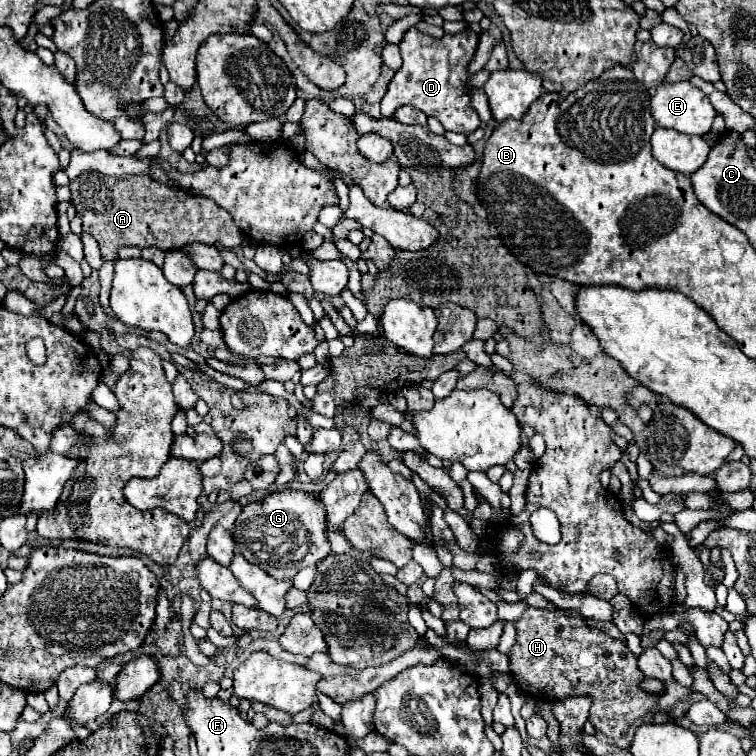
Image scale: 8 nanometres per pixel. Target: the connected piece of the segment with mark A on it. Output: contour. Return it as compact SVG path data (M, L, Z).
M84 172L70 182L70 192L76 214L82 218L82 228L98 242L104 260L114 260L114 252L120 246L158 246L166 252L192 242L232 248L244 240L232 216L216 202L190 194L176 194L166 200L164 192L168 188L148 176L116 178L100 172Z

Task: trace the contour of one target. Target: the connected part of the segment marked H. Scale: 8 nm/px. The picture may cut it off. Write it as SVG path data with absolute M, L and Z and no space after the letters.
M528 606L522 618L514 622L514 626L518 630L518 636L516 636L516 644L512 646L508 658L510 658L510 670L524 694L536 694L536 698L542 698L542 700L592 694L594 704L590 712L590 722L598 732L610 738L622 738L634 720L660 710L658 694L642 690L640 684L646 676L638 668L638 658L628 650L626 642L616 640L608 636L606 632L588 626L586 618L580 612L564 610L564 608L548 610L548 608Z

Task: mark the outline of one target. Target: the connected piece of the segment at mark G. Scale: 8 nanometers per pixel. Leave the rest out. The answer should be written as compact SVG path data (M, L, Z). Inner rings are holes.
M300 490L270 492L264 500L246 504L230 534L236 542L236 550L250 564L260 566L276 580L290 580L298 570L320 562L322 556L332 552L326 540L324 506L312 494Z

